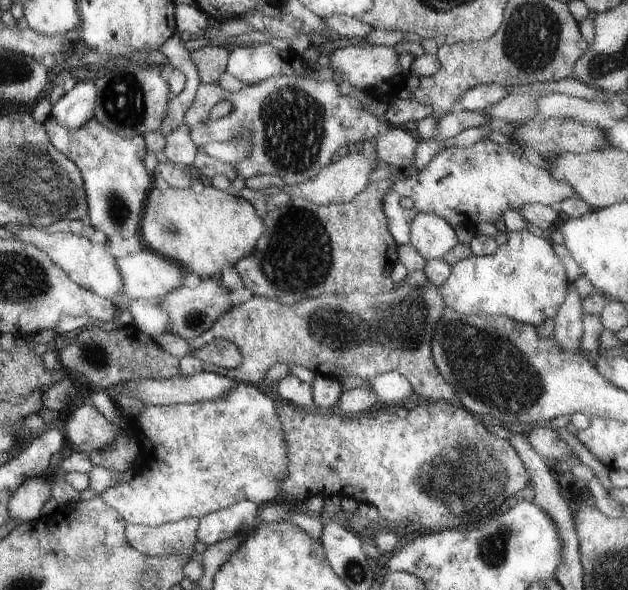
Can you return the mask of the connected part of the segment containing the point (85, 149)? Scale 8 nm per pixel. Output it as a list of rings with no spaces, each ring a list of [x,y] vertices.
[[[52,116],[46,118],[44,130],[48,134],[50,144],[70,158],[76,168],[80,170],[80,178],[84,184],[88,214],[86,222],[94,228],[106,234],[106,238],[112,242],[112,238],[132,238],[138,232],[140,224],[140,210],[144,208],[146,196],[152,190],[152,176],[144,168],[144,156],[146,146],[142,136],[134,138],[122,138],[116,132],[108,130],[98,120],[90,118],[84,126],[78,130],[68,130],[62,124],[58,124]]]

